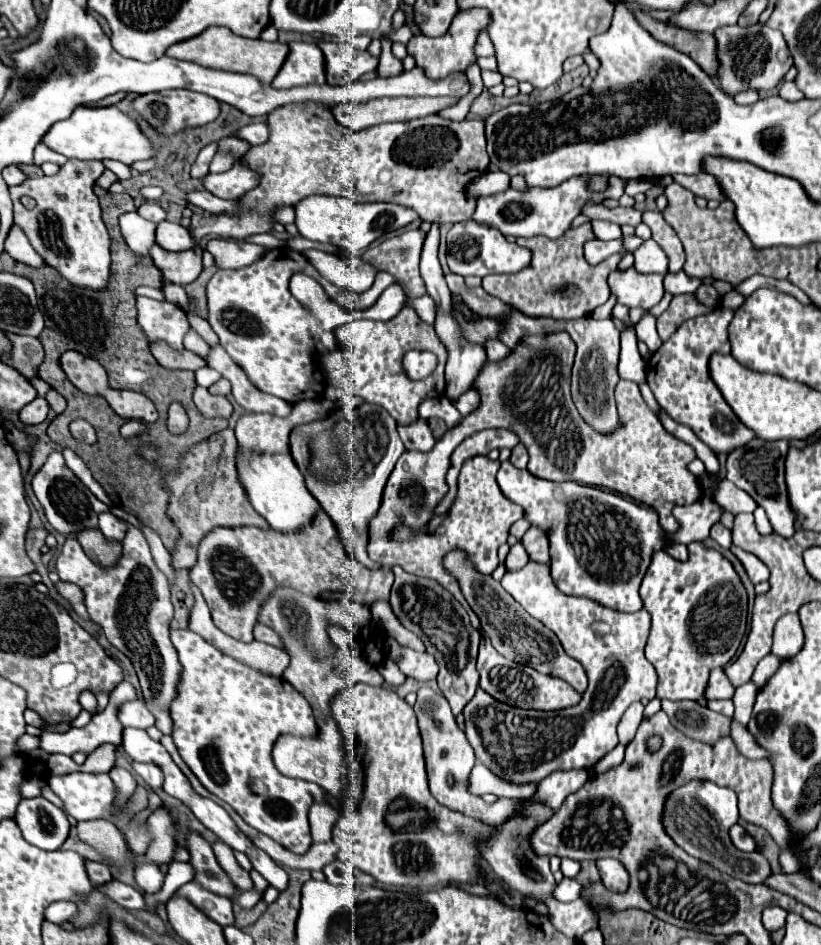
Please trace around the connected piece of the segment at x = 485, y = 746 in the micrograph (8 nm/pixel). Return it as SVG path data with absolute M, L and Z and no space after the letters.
M532 560L520 570L506 572L502 588L530 616L550 628L562 642L566 654L584 666L588 690L582 694L580 704L572 708L538 712L496 702L478 688L462 712L466 718L466 738L478 762L488 766L496 776L516 784L540 782L556 770L594 766L618 744L616 724L626 708L636 700L652 700L656 696L656 672L644 656L650 632L648 612L622 614L594 600L566 596L556 588L550 566Z

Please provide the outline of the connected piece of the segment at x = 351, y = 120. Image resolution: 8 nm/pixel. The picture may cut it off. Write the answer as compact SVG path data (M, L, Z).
M400 96L400 98L380 98L360 106L352 106L352 104L334 106L332 114L338 124L346 126L356 134L370 126L414 120L428 114L436 114L442 108L452 106L454 102L456 98L402 98Z

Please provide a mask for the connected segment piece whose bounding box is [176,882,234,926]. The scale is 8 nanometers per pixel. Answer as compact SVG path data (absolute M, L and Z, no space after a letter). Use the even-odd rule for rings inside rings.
M198 882L184 884L176 894L188 896L190 902L194 902L194 906L198 906L206 916L210 916L220 926L232 926L234 924L234 910L232 910L230 898L218 896L218 894L202 888Z

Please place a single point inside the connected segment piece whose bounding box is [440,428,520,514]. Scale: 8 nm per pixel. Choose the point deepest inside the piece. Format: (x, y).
(482, 442)

